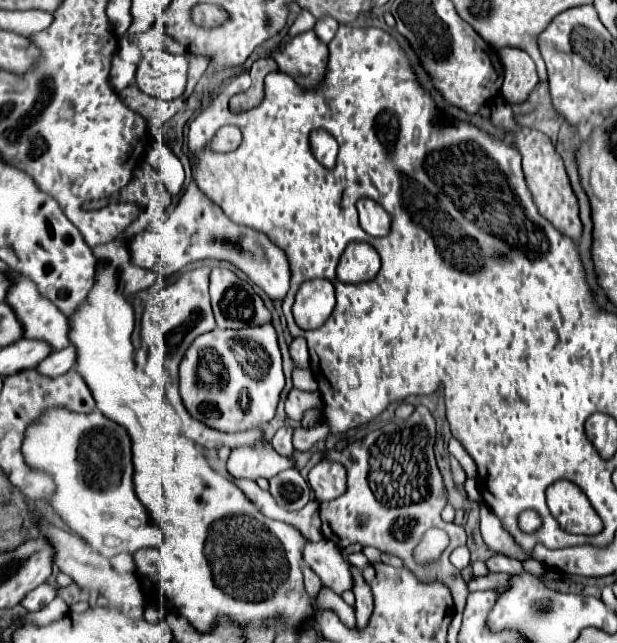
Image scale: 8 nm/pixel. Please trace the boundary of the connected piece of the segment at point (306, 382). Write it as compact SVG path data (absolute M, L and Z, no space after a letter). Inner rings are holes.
M297 369L292 373L293 387L305 389L305 391L317 391L317 381L311 373L311 369Z

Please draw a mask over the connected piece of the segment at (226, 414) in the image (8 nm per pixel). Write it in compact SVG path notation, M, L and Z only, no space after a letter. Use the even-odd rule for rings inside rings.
M265 323L261 327L249 327L249 329L213 329L205 333L203 347L201 337L193 341L193 345L187 349L181 367L179 367L179 393L185 397L185 407L191 413L193 419L209 425L211 429L217 429L221 433L239 433L247 429L255 429L265 425L275 417L275 409L279 403L279 395L285 387L285 377L281 369L281 353L277 347L277 335L271 323ZM221 371L227 371L227 375L221 379Z

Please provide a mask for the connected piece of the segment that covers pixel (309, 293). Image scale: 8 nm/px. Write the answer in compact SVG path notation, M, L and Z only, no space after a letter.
M327 279L305 281L293 303L293 317L301 329L321 327L335 305L335 287Z

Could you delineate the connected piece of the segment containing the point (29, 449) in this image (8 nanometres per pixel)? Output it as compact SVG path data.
M49 409L39 421L35 421L23 439L21 447L25 461L49 475L53 475L57 489L51 497L55 513L69 525L69 529L83 537L95 551L117 553L135 553L143 547L161 547L163 533L159 525L149 517L149 511L139 503L133 487L133 463L131 463L131 439L127 431L107 419L101 411L89 415L73 413L67 409Z

